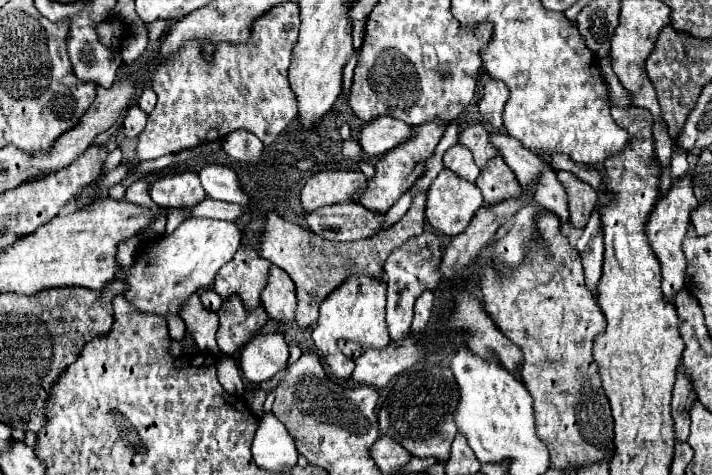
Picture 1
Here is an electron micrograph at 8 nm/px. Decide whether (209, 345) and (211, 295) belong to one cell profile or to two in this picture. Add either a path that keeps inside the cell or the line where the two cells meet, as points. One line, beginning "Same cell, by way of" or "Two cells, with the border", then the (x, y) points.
Two cells, with the border (199, 294), (203, 306), (205, 306), (205, 308), (208, 308), (209, 310), (218, 313)

